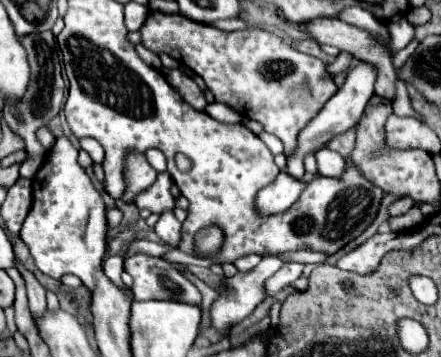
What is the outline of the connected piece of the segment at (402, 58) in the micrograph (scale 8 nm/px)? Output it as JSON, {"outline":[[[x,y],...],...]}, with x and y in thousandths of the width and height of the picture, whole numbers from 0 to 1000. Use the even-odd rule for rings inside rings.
{"outline":[[[937,109],[925,129],[891,154],[889,171],[898,202],[902,199],[902,190],[909,190],[918,179],[921,168],[934,157],[948,132],[948,123],[950,118],[943,109]]]}

